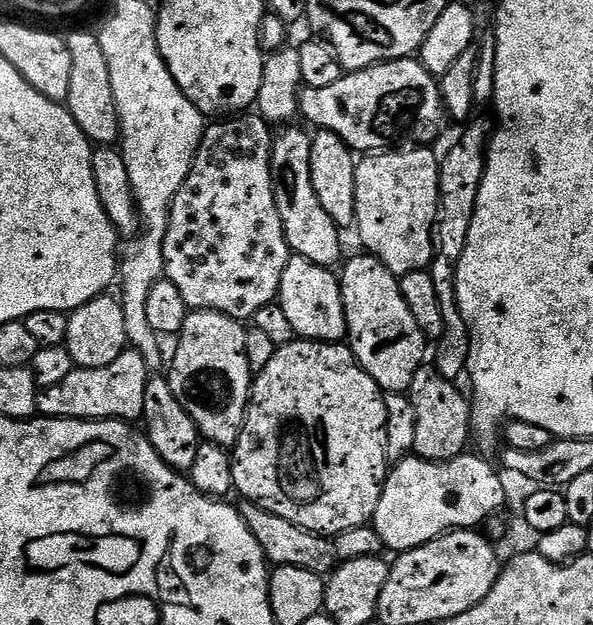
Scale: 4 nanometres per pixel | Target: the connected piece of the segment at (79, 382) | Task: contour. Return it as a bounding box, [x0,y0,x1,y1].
[37,350,151,422]

